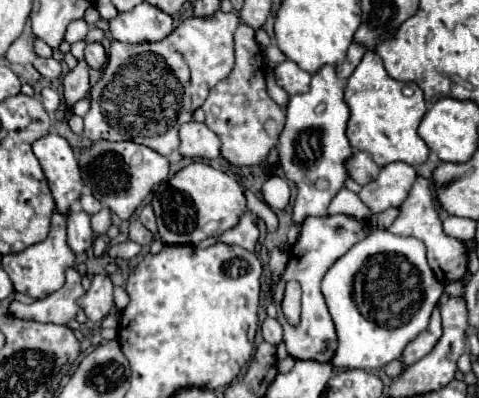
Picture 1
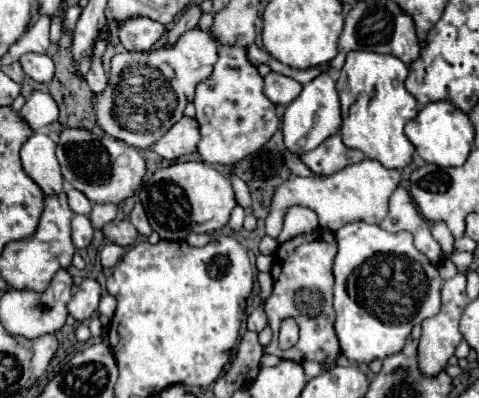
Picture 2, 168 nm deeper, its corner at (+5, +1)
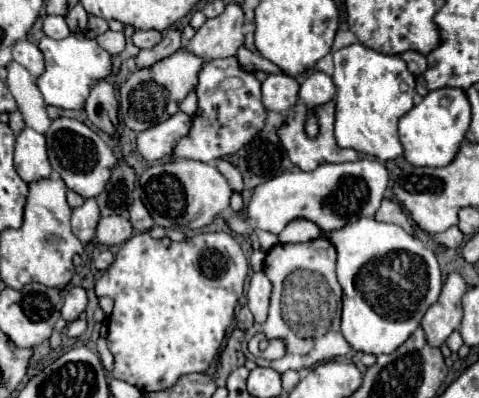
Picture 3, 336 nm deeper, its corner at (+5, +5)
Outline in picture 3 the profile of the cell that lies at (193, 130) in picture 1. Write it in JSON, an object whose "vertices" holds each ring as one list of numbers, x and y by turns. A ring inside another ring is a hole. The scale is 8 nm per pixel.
{"vertices":[[178,111,168,121,162,121,158,125,138,133,136,145,138,145,140,155,148,161,158,161,158,159,170,157,176,147,176,141,180,141,180,137,186,137,190,127,192,127,192,117]]}

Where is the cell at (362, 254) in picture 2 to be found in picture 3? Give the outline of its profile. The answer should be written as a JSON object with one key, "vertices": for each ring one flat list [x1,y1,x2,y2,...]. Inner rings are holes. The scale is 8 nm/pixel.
{"vertices":[[360,217,352,225,344,225,326,235,336,251,336,273,342,287,342,335,354,351,382,355,396,351,420,325,426,309,434,305,442,291,442,273,434,251,418,237,406,233,392,223,380,223,368,217]]}

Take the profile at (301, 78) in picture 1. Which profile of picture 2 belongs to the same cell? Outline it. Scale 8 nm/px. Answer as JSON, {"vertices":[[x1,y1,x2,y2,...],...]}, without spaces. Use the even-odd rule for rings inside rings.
{"vertices":[[268,73,264,77,264,95,274,103,274,105,288,105,292,103,302,91,302,85,286,75,278,73]]}

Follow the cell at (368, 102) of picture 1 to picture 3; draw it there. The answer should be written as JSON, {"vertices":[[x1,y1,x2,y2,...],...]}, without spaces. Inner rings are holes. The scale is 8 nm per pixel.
{"vertices":[[362,43,348,45,334,53,336,85,336,141,340,147,392,161,404,153,398,137,398,121,414,103,414,77,398,55,384,55],[402,83,408,85,404,91]]}

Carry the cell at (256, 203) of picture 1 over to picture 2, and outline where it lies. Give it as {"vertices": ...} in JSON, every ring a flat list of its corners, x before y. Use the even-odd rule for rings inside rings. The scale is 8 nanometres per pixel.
{"vertices":[[230,175,230,183,232,183,232,187,234,187,234,193,236,193,236,201,238,201,238,205,242,205,244,209,248,209,250,203,252,203,252,199,250,199,250,191,248,191,248,185,246,185,240,177,236,177,236,175]]}

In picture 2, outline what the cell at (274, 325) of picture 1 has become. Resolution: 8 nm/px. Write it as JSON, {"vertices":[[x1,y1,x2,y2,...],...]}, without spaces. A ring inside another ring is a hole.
{"vertices":[[256,307,250,315,248,315,248,319,246,319,246,327,248,327,248,331,262,331,264,327,266,327,266,313,264,313,264,309,260,309,260,307]]}

